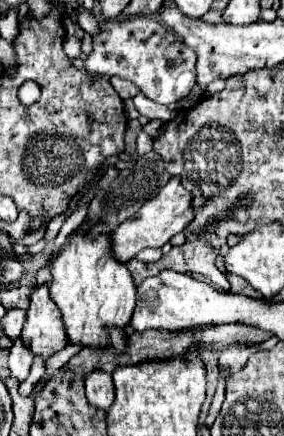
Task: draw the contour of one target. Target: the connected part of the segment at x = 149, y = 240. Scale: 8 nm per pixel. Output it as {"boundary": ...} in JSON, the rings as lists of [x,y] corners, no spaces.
{"boundary":[[[173,177],[155,199],[149,199],[143,207],[141,207],[141,217],[131,217],[127,221],[123,221],[111,235],[111,251],[115,255],[117,261],[127,263],[129,259],[133,259],[139,251],[147,249],[147,247],[163,247],[173,235],[181,233],[185,229],[187,223],[193,221],[193,211],[191,211],[191,193],[185,191],[185,187],[181,185],[181,181],[177,177]]]}

